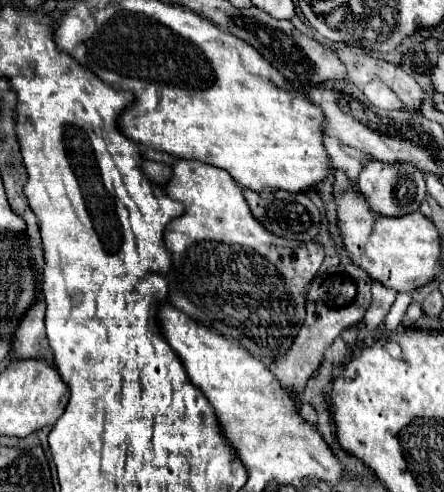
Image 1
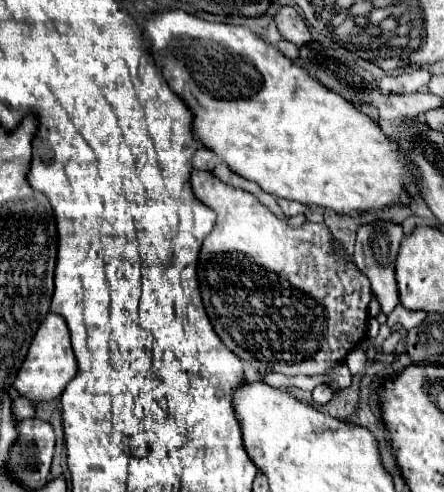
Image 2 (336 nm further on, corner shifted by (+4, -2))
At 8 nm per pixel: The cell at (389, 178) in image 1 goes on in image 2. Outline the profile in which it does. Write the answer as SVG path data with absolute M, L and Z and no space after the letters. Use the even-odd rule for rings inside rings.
M382 221L362 225L358 229L358 237L356 237L354 263L364 275L368 275L370 285L372 285L372 293L378 299L380 309L382 309L384 315L390 315L394 311L394 307L400 303L398 285L396 285L396 257L398 257L398 249L400 249L402 239L404 239L402 225L382 223Z

